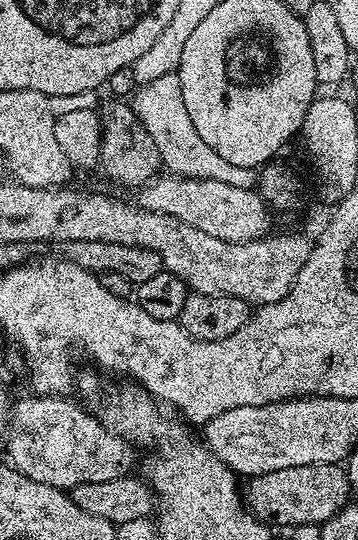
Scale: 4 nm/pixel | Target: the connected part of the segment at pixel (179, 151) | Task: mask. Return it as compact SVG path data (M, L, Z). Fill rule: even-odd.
M174 73L158 77L150 83L138 86L131 99L133 112L137 120L151 133L151 141L155 141L155 149L159 149L159 157L166 172L179 175L183 179L214 179L227 181L227 185L236 187L253 187L255 171L251 167L231 165L195 133L195 125L191 125L191 117L187 114L187 105L183 105L183 93L179 85L179 77Z

